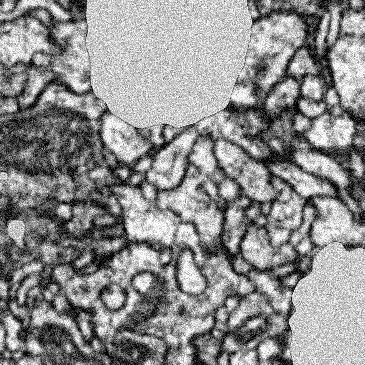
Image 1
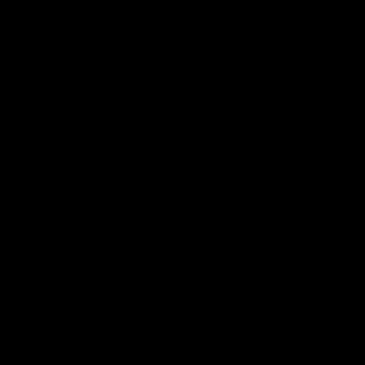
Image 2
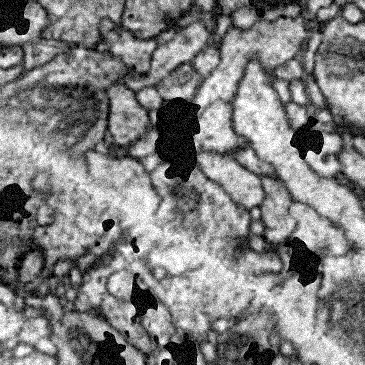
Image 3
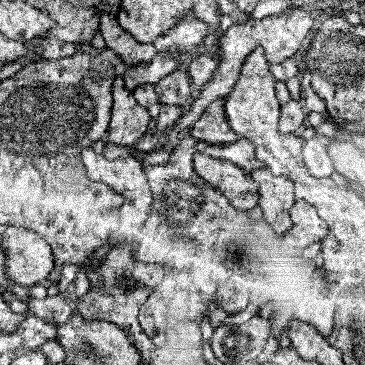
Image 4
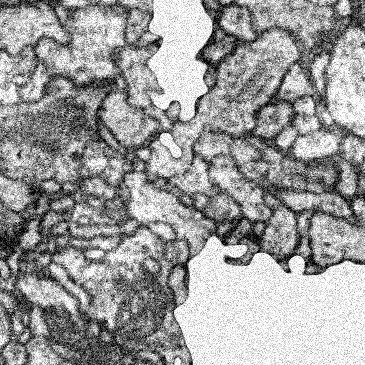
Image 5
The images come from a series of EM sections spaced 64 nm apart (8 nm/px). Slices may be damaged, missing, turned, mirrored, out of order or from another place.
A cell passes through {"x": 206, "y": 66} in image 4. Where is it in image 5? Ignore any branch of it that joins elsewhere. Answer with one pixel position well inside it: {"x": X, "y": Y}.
{"x": 214, "y": 53}

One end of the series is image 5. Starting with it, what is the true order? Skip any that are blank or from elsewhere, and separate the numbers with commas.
5, 1, 3, 4

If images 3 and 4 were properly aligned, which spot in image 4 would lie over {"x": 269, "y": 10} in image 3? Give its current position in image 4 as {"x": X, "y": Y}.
{"x": 267, "y": 12}

